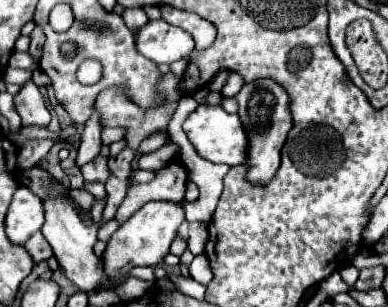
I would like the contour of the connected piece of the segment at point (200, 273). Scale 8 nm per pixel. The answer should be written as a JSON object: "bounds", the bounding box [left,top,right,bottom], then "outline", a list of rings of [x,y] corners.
{"bounds":[189,253,213,286],"outline":[[[204,253],[195,256],[189,266],[191,277],[197,282],[206,286],[213,278],[213,273],[210,269],[211,268],[208,262],[208,258]]]}

